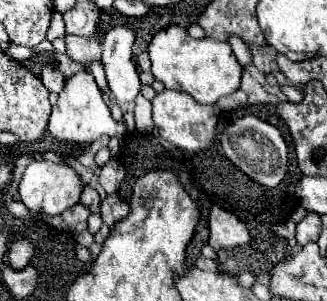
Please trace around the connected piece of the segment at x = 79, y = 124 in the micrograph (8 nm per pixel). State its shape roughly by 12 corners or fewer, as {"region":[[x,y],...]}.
{"region":[[94,76],[66,78],[48,132],[94,142],[126,134],[110,116]]}

